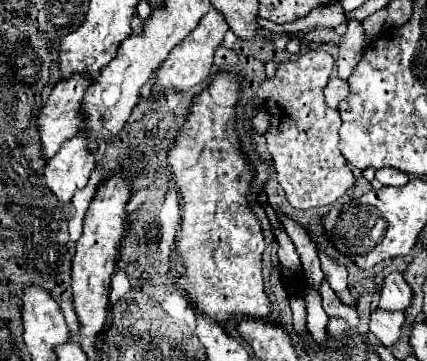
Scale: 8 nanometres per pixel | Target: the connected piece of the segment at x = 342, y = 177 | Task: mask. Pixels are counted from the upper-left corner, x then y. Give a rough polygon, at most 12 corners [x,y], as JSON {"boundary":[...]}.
{"boundary":[[308,51],[258,89],[288,203],[332,205],[356,183],[324,103],[334,59]]}

